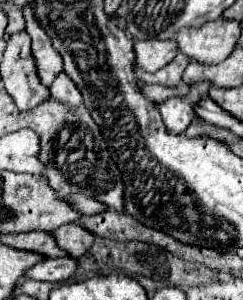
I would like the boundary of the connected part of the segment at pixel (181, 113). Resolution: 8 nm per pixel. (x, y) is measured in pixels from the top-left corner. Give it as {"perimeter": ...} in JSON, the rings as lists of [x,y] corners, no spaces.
{"perimeter":[[[198,83],[198,85],[190,87],[190,97],[174,97],[174,99],[168,99],[166,103],[162,103],[158,109],[160,109],[162,121],[166,125],[166,131],[170,131],[172,135],[184,133],[186,127],[190,125],[190,121],[194,119],[194,103],[200,97],[206,97],[206,93],[208,93],[208,85]]]}

